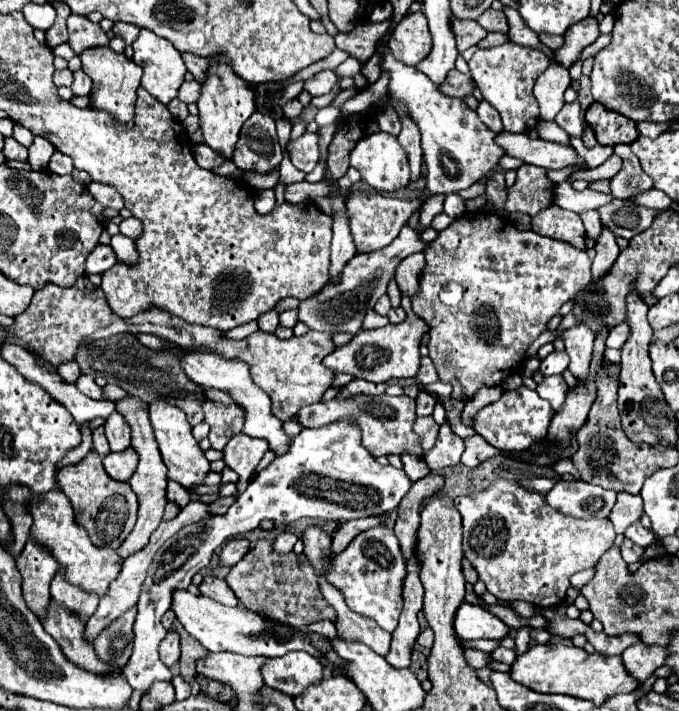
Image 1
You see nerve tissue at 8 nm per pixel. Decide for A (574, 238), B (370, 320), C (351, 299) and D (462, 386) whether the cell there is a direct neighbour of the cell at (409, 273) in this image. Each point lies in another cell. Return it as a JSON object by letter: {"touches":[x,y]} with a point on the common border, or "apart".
{"A":"apart","B":"apart","C":{"touches":[402,260]},"D":{"touches":[420,274]}}

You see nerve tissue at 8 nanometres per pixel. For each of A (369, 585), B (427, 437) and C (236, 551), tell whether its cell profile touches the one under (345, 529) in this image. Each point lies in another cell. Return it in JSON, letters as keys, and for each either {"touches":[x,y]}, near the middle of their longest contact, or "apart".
{"A":{"touches":[356,536]},"B":"apart","C":"apart"}

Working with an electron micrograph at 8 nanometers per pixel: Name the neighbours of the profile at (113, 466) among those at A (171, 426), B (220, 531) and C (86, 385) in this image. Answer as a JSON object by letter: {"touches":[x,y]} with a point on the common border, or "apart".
{"A":"apart","B":"apart","C":"apart"}

